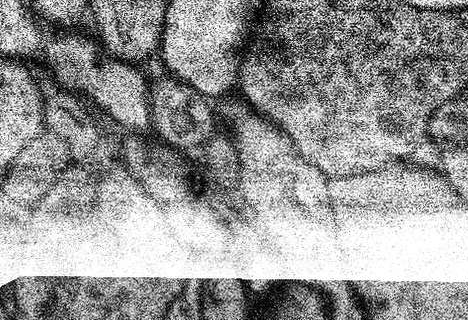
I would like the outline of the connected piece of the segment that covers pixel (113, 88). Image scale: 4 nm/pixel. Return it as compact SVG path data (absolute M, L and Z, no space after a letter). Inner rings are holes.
M68 30L65 36L52 36L44 44L44 60L52 67L56 75L55 83L69 92L79 93L81 97L87 98L97 109L101 108L110 119L122 127L128 128L129 133L144 134L150 128L150 84L144 81L144 76L139 72L139 67L133 66L129 61L117 60L115 56L102 50L101 45L95 39L87 40L84 36Z

